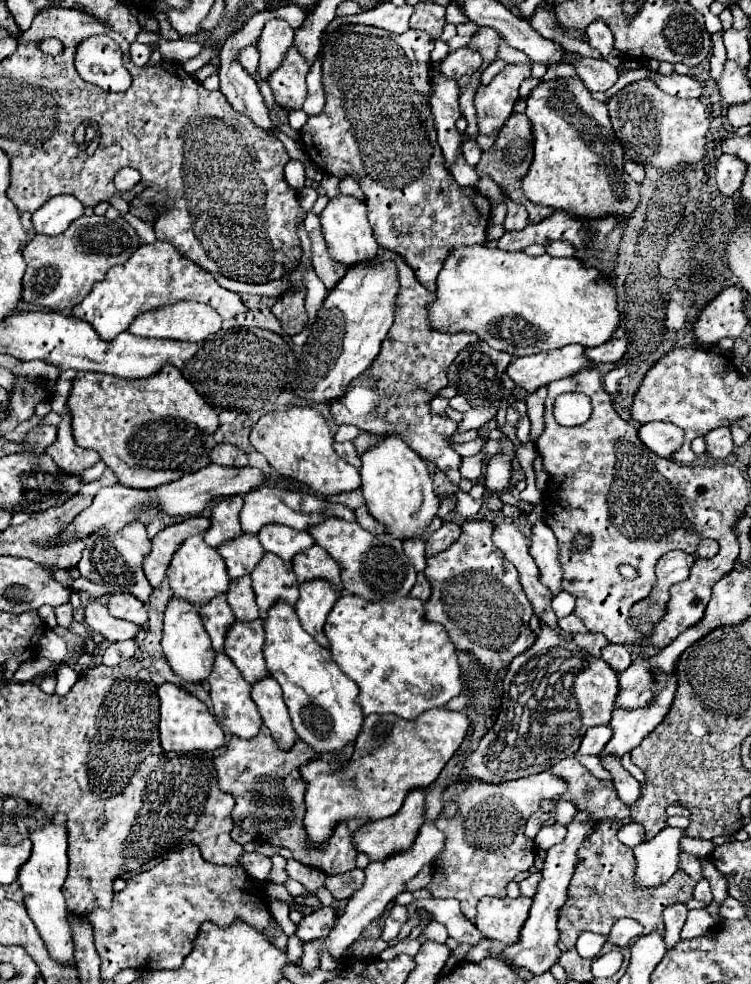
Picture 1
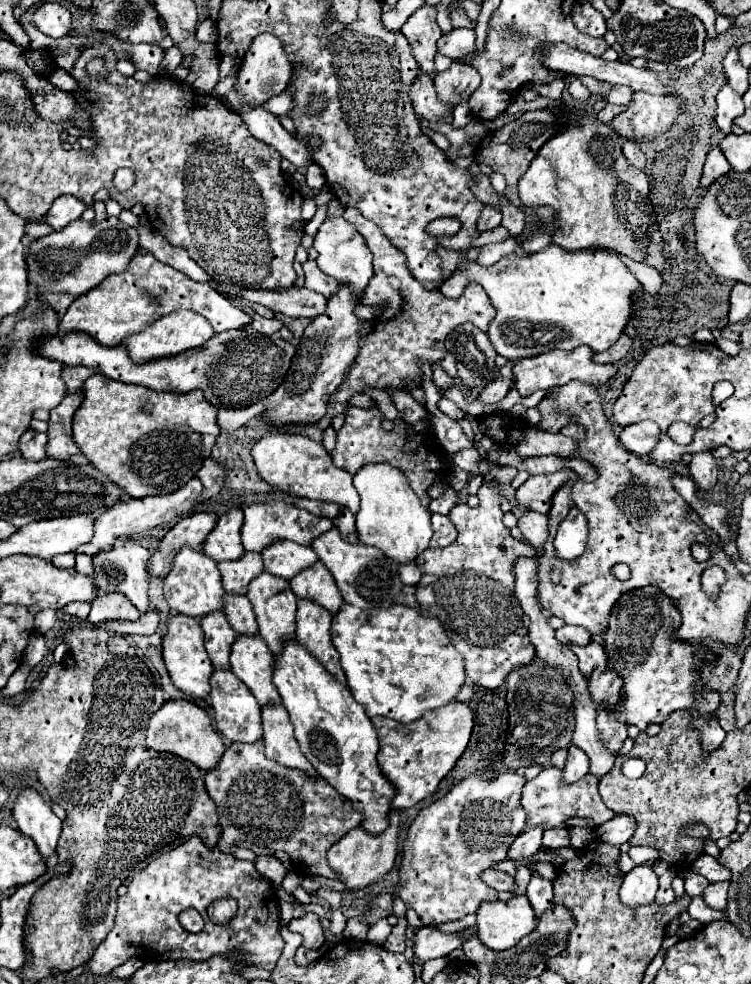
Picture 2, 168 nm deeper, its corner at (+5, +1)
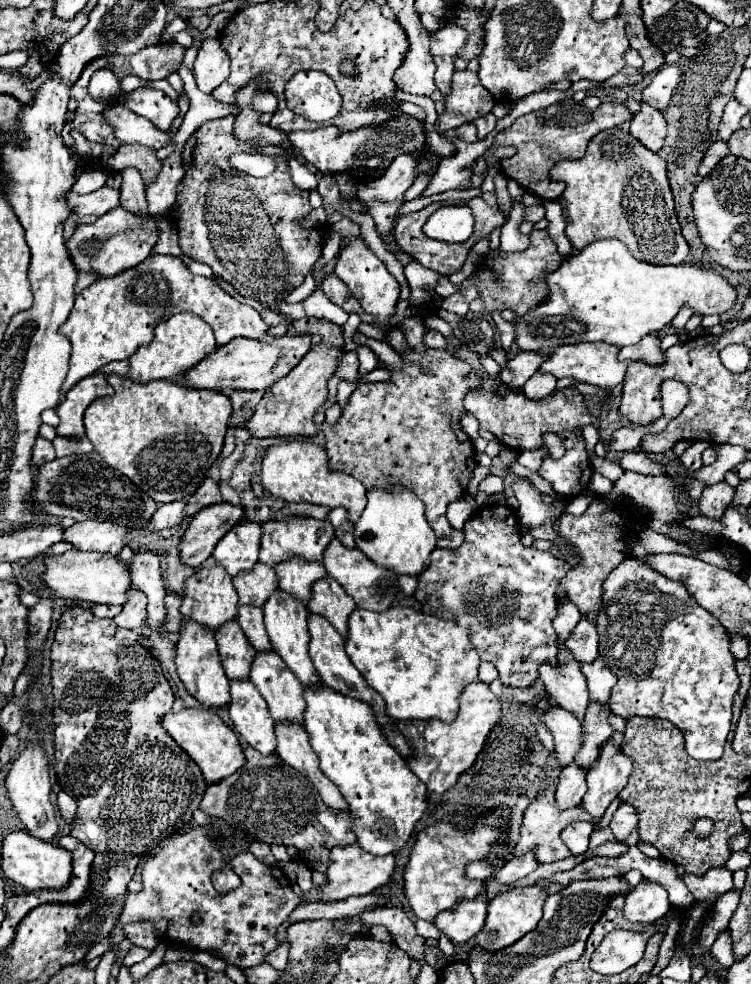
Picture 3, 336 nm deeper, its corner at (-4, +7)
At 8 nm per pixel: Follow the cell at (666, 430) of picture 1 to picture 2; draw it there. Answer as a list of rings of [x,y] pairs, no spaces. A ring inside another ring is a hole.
[[[651,420],[625,426],[619,434],[619,440],[625,446],[625,450],[629,450],[633,454],[639,454],[639,456],[645,456],[659,442],[659,426]]]

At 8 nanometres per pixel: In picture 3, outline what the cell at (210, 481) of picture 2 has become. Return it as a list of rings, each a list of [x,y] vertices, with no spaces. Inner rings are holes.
[[[206,478],[206,480],[202,482],[202,486],[190,496],[184,514],[192,516],[192,514],[200,512],[204,506],[218,504],[218,502],[222,502],[222,496],[220,496],[220,490],[218,490],[218,484],[216,484],[212,478]]]

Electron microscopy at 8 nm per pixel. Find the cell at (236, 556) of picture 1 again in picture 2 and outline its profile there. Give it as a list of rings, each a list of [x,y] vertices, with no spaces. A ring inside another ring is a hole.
[[[245,552],[245,558],[241,560],[221,562],[219,572],[221,572],[223,588],[227,594],[247,594],[249,582],[263,572],[261,554]]]

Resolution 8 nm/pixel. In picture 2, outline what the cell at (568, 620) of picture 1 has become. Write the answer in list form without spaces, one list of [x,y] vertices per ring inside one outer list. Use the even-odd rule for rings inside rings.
[[[563,626],[561,630],[557,630],[557,640],[567,646],[587,646],[587,642],[591,642],[591,634],[581,626]]]

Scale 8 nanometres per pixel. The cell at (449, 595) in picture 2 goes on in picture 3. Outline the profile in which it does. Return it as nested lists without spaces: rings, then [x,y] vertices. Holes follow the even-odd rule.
[[[492,504],[476,512],[466,520],[464,534],[466,538],[460,548],[436,548],[432,552],[430,566],[418,576],[414,596],[426,606],[434,606],[436,616],[452,618],[456,624],[466,628],[480,658],[492,662],[500,672],[502,684],[522,688],[530,686],[538,678],[538,666],[544,660],[554,660],[558,654],[552,618],[556,616],[558,607],[556,588],[570,570],[570,564],[550,552],[524,546],[520,542],[516,512],[504,504]]]

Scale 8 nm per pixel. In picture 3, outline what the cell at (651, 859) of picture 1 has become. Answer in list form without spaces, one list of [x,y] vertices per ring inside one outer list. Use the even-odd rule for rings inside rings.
[[[642,878],[638,886],[634,886],[626,894],[626,904],[624,904],[624,916],[630,922],[644,922],[650,924],[658,918],[664,918],[666,912],[670,910],[670,900],[668,892],[662,884]]]

